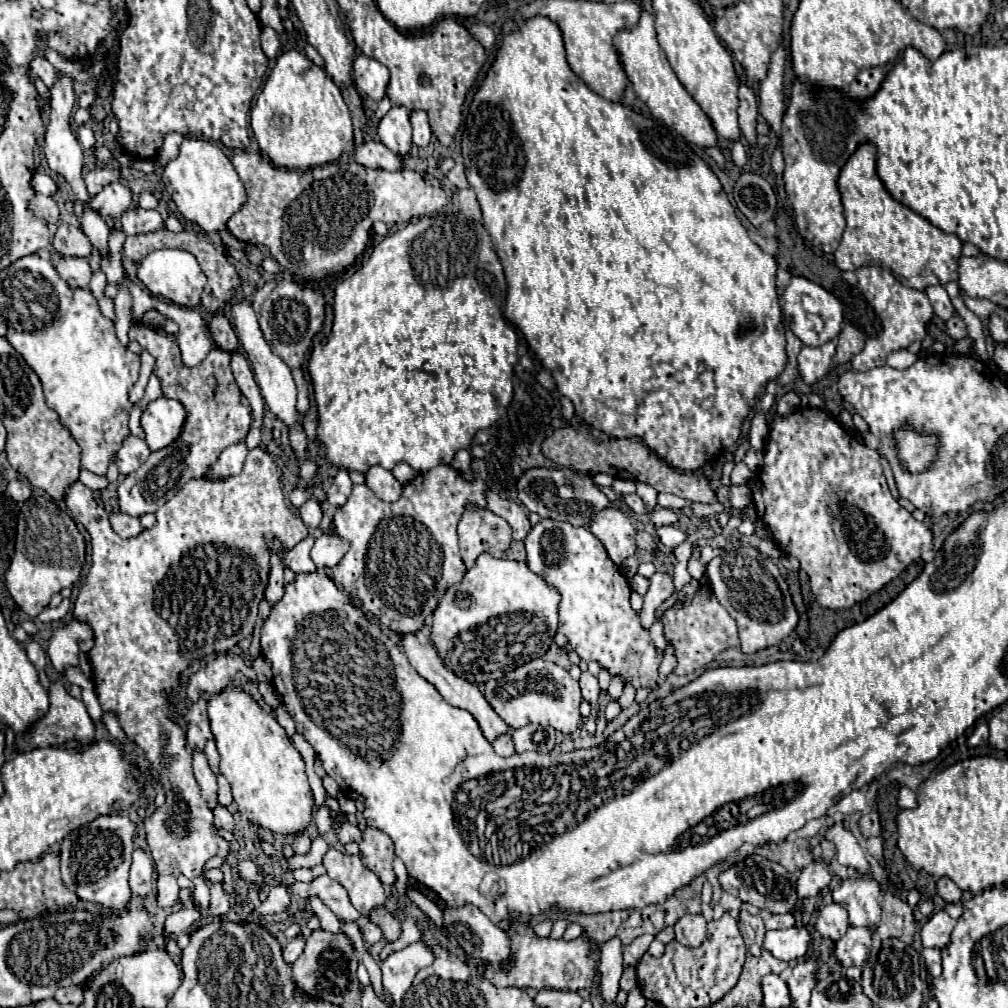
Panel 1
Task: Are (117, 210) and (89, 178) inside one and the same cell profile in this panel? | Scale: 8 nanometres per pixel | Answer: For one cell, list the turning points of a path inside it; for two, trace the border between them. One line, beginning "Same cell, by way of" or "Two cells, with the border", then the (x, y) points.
Two cells, with the border (90, 199), (94, 198), (98, 193), (100, 193), (100, 191), (102, 191), (102, 189), (104, 189), (106, 185), (119, 181), (122, 178)

